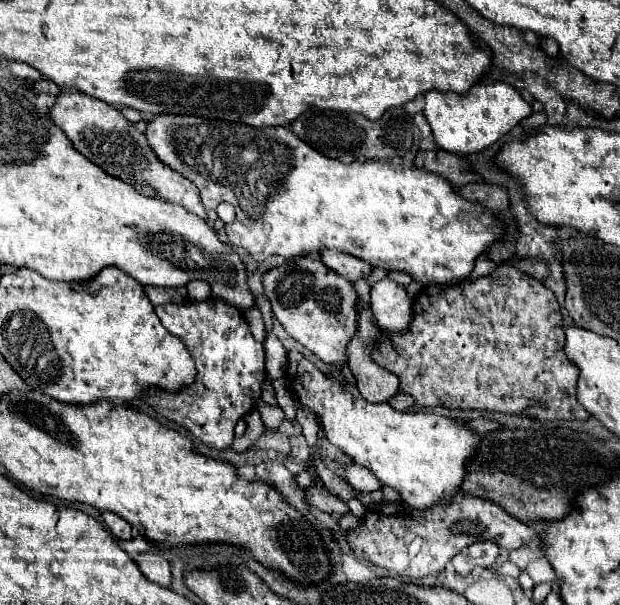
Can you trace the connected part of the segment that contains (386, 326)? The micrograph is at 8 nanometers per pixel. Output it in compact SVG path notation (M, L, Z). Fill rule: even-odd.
M388 278L372 286L370 306L384 332L404 332L412 320L412 298L404 286Z

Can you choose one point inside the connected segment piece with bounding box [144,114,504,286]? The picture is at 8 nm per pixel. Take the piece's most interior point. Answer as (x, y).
(290, 200)

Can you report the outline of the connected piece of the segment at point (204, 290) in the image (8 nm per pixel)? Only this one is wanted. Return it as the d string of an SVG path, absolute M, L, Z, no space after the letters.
M192 280L188 282L188 298L194 301L202 301L211 297L211 287L204 280Z

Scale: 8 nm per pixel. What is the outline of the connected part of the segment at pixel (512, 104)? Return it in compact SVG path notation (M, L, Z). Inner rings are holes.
M478 82L466 94L440 92L440 90L426 92L424 114L430 122L434 140L442 150L456 154L472 154L494 144L522 118L530 116L532 108L520 98L516 88L504 82L494 82L494 84Z

